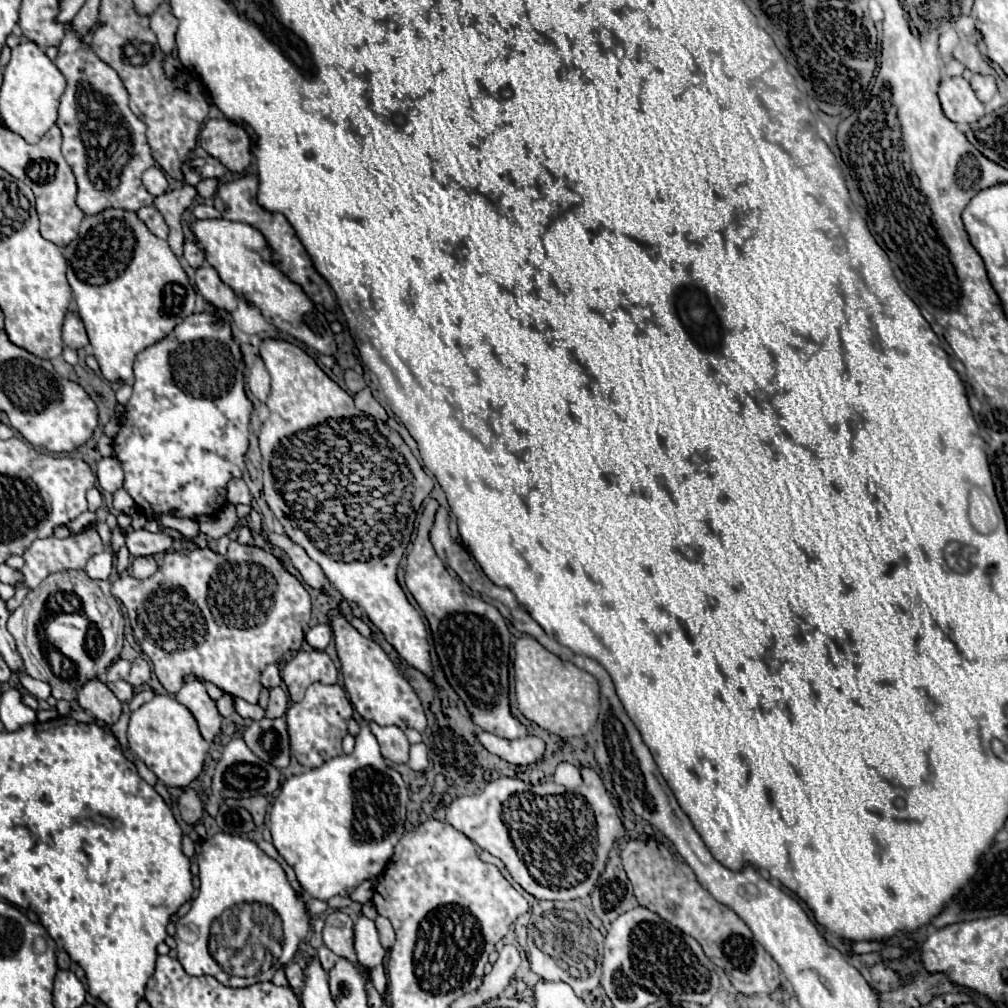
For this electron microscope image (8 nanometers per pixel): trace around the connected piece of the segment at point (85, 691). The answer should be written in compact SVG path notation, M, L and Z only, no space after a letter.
M98 678L88 680L80 692L78 692L78 702L84 710L94 714L96 718L104 720L106 724L118 722L122 714L122 702L112 694L112 690L100 682Z

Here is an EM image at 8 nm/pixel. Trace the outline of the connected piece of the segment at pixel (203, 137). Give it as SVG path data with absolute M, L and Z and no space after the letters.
M210 118L200 132L200 142L210 156L222 160L232 172L244 172L252 160L248 132L228 118Z

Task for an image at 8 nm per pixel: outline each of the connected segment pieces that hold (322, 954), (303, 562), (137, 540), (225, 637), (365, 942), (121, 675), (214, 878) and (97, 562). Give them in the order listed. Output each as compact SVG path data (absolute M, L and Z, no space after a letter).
M322 946L322 948L318 948L318 952L316 952L316 956L318 956L318 960L320 960L320 964L322 964L322 968L328 972L336 962L338 962L338 956L332 952L332 950L328 950L326 946Z
M270 534L268 540L270 540L276 548L282 548L282 550L288 552L294 568L302 574L302 578L304 578L306 584L310 584L312 588L324 588L324 586L328 584L328 578L324 576L322 568L308 558L308 554L304 552L302 546L294 544L290 538L284 538L284 536L278 536L278 534Z
M134 530L126 534L126 548L134 558L166 552L170 546L172 546L172 538L166 532L152 534L148 530Z
M230 542L224 556L210 548L186 552L168 550L160 568L150 578L138 580L132 576L118 576L112 582L112 594L128 610L134 638L142 652L152 660L160 684L170 694L176 694L184 684L184 676L192 674L202 682L216 684L230 696L258 704L262 670L268 662L276 664L286 652L300 650L310 622L310 594L304 590L300 580L292 576L274 554L258 546L242 546L238 542Z
M362 912L356 914L356 922L354 922L354 950L358 962L364 964L368 970L382 964L386 956L386 950L378 940L378 930L374 920L366 918Z
M118 658L110 668L108 668L108 676L106 680L108 682L116 682L116 680L126 680L130 674L130 662L128 660L122 660Z
M218 832L218 834L214 834L212 838L206 838L200 844L200 850L196 854L196 862L198 862L198 868L200 868L198 896L192 900L192 906L186 912L186 916L182 916L178 920L176 934L174 934L178 960L180 960L182 968L190 976L214 976L220 984L232 986L232 988L246 988L246 986L252 986L252 984L258 984L258 982L272 980L272 974L274 974L276 966L270 968L270 972L254 976L254 980L238 980L234 976L226 976L226 972L222 972L222 968L218 968L218 964L214 964L214 960L212 960L212 956L206 948L208 934L210 934L210 924L232 904L254 902L254 900L270 904L282 918L284 952L278 960L278 966L286 966L296 956L302 940L310 934L312 918L306 910L304 898L290 886L282 866L274 858L264 854L252 840Z
M106 550L106 552L100 552L100 554L94 554L86 566L84 566L84 572L90 576L90 578L100 578L100 580L110 580L112 576L112 554Z

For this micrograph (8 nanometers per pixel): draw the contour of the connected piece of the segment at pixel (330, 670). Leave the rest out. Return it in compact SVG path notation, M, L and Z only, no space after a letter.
M298 652L282 670L282 680L290 692L292 702L300 702L310 684L334 684L338 670L326 652Z

